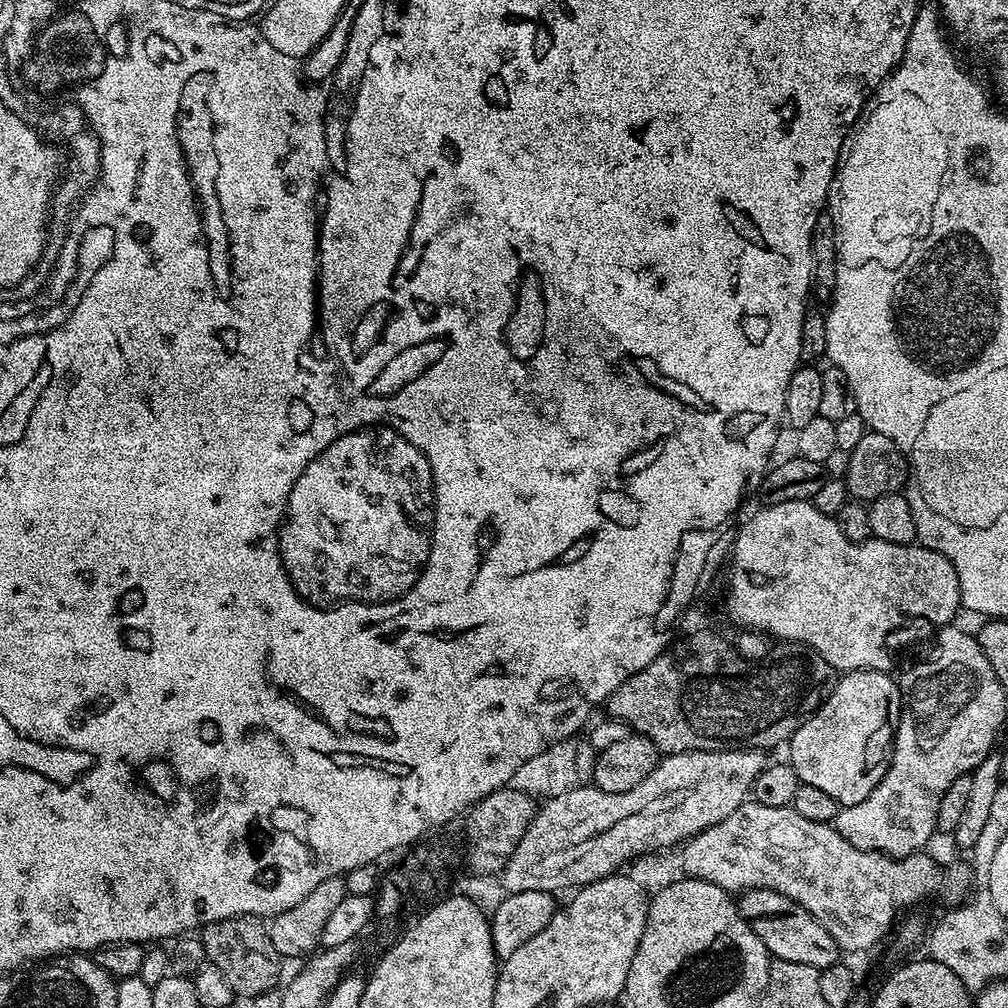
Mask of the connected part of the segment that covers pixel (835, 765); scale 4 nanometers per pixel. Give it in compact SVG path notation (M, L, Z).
M846 672L839 679L831 685L824 703L793 734L787 745L787 759L801 784L815 786L817 790L830 794L837 806L854 806L862 802L862 798L870 798L870 790L882 782L888 769L892 739L896 736L900 717L900 685L886 672Z

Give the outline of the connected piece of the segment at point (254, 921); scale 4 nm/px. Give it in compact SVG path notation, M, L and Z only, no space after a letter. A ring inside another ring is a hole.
M235 916L210 922L199 929L198 935L202 946L206 946L208 963L222 970L222 975L225 976L226 982L230 982L232 991L237 997L260 996L263 992L273 991L281 983L282 958L278 950L274 950L274 942L270 942L268 925L261 917Z

